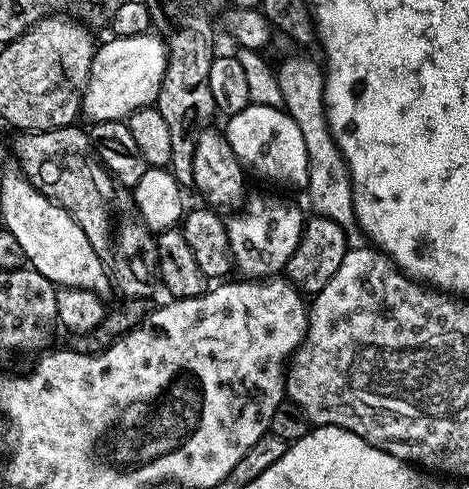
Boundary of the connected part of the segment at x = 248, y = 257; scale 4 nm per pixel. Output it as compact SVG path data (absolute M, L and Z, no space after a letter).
M256 192L245 202L241 212L227 217L226 223L235 271L240 271L244 278L272 278L287 269L290 258L299 247L306 215L298 205L280 196L263 196Z

